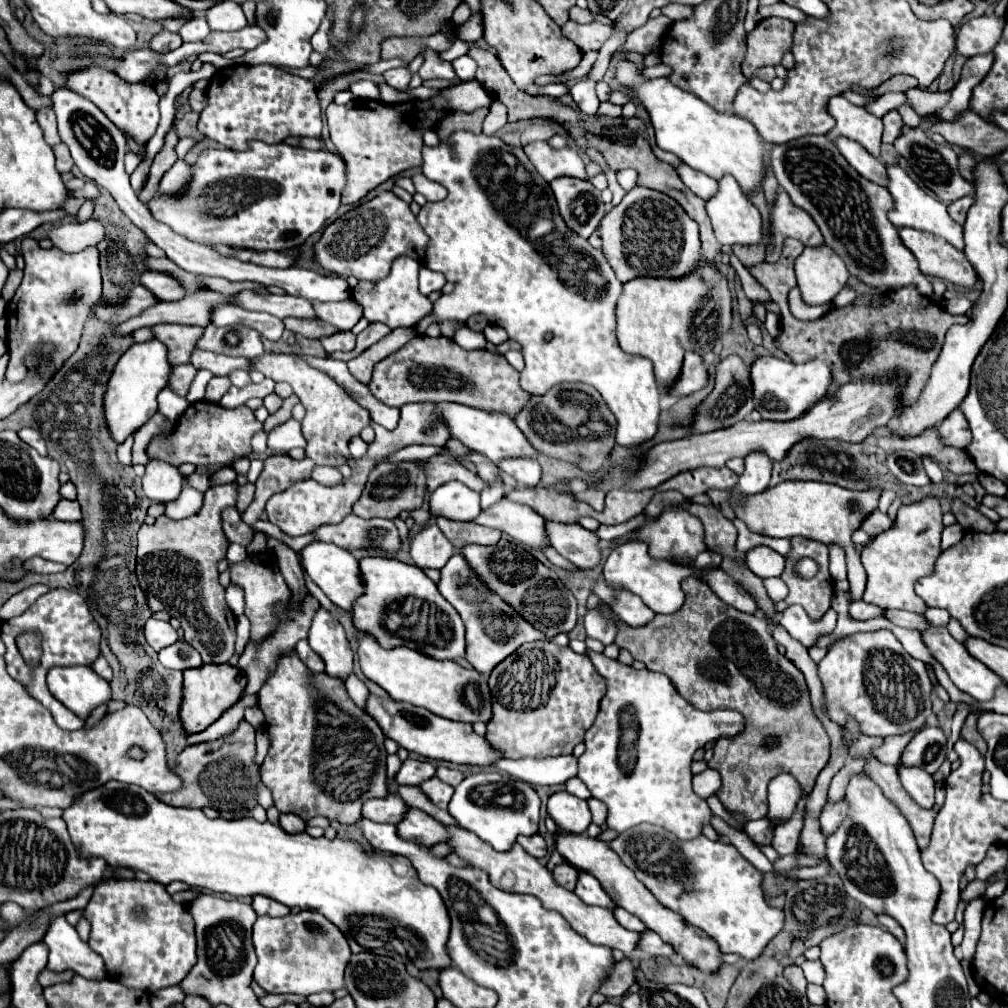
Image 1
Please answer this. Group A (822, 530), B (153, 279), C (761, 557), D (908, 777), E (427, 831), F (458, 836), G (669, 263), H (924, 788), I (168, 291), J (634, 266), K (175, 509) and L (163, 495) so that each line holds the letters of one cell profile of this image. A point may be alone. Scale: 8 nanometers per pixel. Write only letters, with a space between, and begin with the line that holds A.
A
B I
C
D H
E
F
G J
K
L

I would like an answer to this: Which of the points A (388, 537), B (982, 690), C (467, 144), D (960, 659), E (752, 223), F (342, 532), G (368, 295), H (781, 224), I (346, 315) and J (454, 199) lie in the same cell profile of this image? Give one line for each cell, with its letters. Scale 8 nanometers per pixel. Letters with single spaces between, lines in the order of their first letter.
A F
B D
C J
E
G
H
I

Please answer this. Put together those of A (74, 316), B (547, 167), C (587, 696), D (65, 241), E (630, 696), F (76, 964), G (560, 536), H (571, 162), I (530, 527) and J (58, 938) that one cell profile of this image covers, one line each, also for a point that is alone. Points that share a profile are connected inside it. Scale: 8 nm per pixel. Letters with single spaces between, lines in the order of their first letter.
A
B H
C
D
E
F J
G
I

